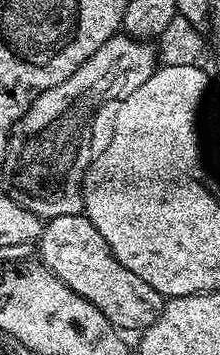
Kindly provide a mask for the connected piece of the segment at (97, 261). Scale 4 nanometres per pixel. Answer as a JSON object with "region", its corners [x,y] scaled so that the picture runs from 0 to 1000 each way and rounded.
{"region":[[[295,603],[209,623],[195,662],[168,679],[173,730],[227,766],[259,772],[314,817],[368,828],[441,868],[527,927],[618,924],[645,930],[695,918],[741,882],[750,839],[677,794],[623,783],[605,761],[550,749],[550,738],[505,713],[505,699],[459,670],[441,637],[423,637],[391,603]]]}

